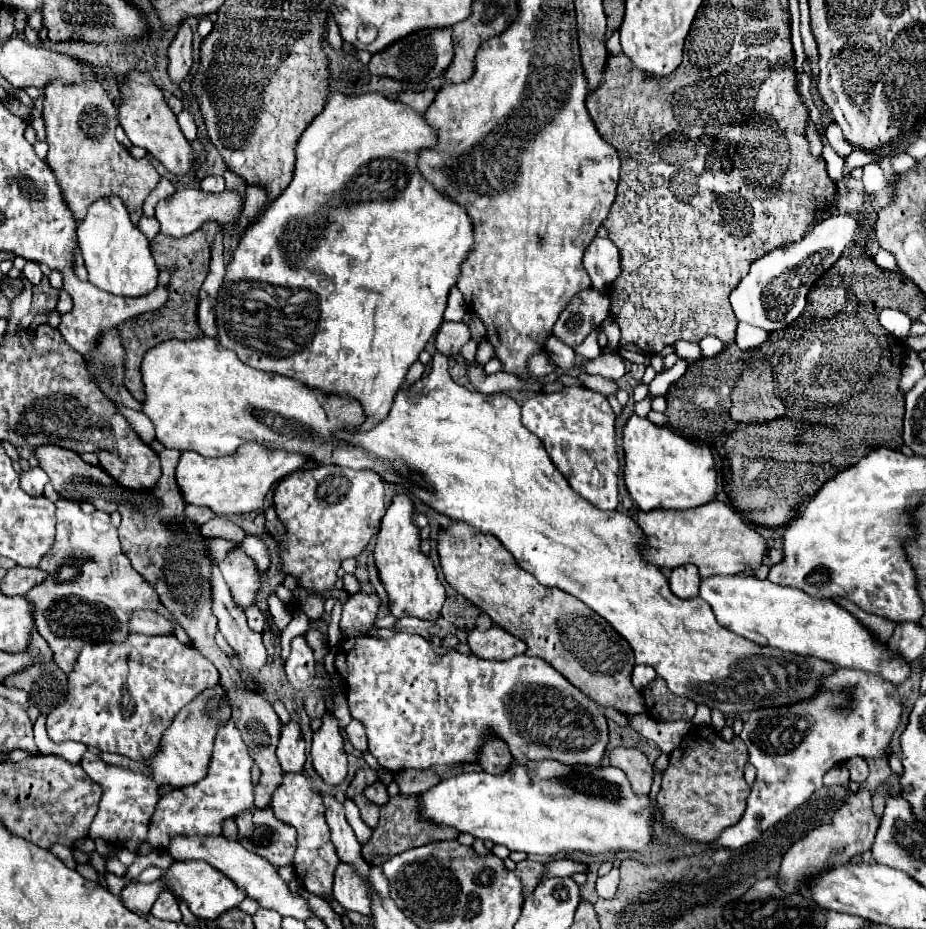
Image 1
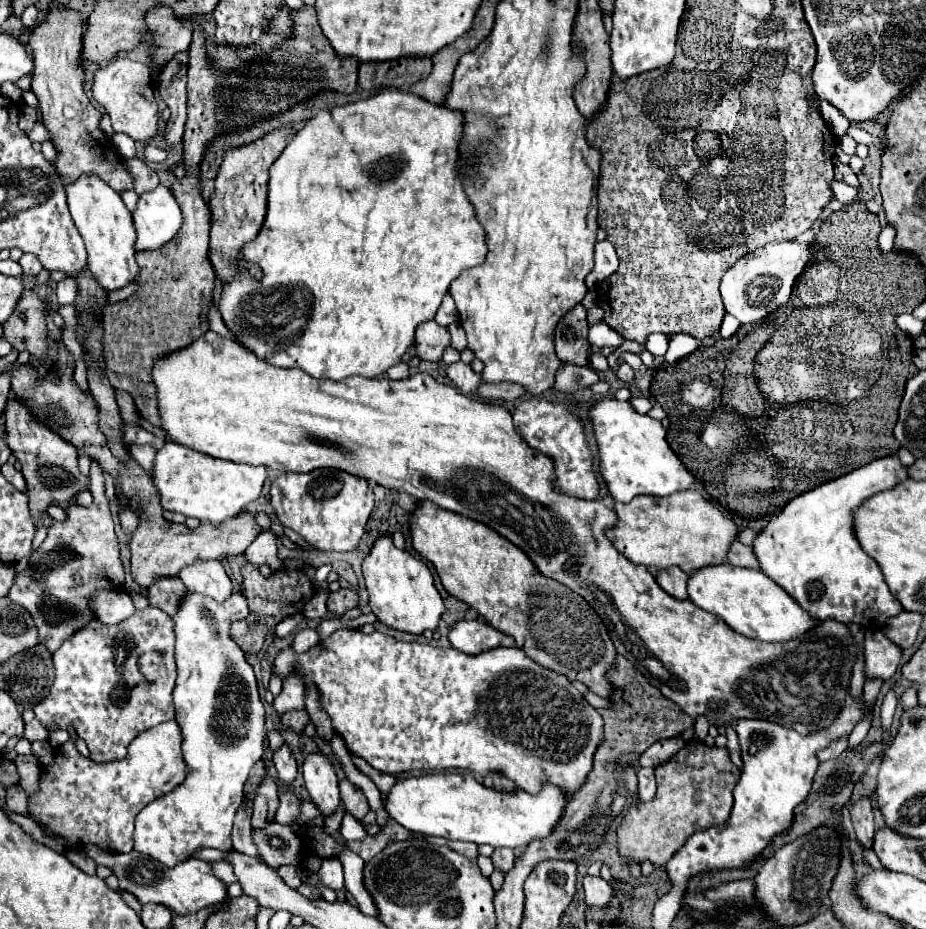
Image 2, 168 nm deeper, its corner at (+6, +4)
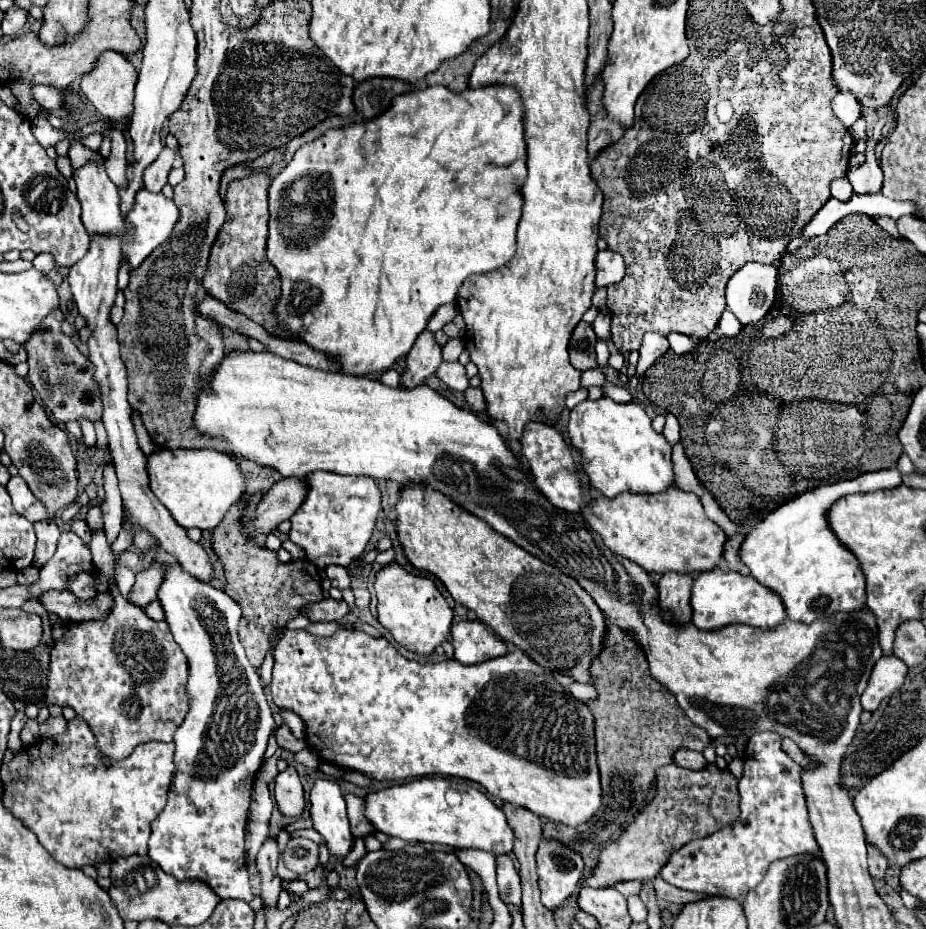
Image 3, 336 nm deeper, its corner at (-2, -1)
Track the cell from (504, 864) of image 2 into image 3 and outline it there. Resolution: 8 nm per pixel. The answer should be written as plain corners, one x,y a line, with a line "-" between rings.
510,855
496,857
496,873
498,873
498,891
504,903
520,905
520,877
514,869

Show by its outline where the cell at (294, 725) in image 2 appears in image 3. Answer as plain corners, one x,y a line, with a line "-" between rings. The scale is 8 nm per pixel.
280,725
280,727
278,727
278,731
276,731
276,741
278,741
280,747
290,749
290,751
294,751
294,753
306,749
306,741
296,739
296,737
292,735
292,731
290,731
288,725

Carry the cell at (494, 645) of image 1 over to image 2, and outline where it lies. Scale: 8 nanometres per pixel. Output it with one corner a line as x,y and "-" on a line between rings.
458,620
448,634
452,648
464,654
480,654
498,646
514,646
514,640
494,630
484,620

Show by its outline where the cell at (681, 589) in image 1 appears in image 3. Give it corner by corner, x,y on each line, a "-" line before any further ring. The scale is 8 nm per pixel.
664,573
658,589
660,589
660,605
664,607
664,615
674,623
690,623
692,607
690,607
690,589
694,579
680,573

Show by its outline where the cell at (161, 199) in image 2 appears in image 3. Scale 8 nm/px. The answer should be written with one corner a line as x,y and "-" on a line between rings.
146,189
138,191
136,195
136,203
130,209
130,213
126,215
128,223
134,225
134,237
130,241
126,241
126,247
122,247
124,255
128,257
128,263
132,269
136,269
156,247
160,247
162,243
166,243
174,231
174,225
180,219
180,211
176,207
176,203
168,197
164,197
162,193
150,193

